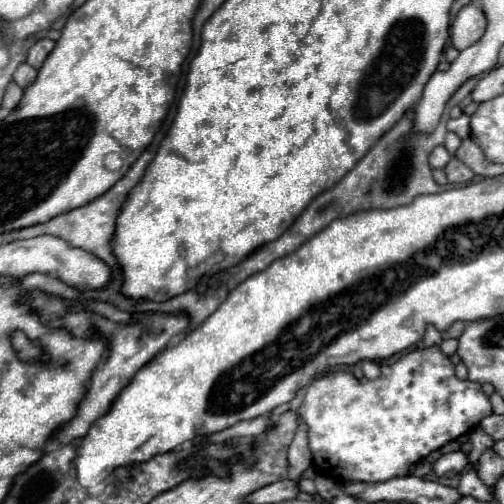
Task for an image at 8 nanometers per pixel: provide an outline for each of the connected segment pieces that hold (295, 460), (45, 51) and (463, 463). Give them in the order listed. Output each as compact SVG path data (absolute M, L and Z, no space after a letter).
M298 418L298 430L296 436L288 448L288 462L290 462L290 478L294 482L300 480L300 476L312 466L312 454L308 448L308 428L302 418Z
M42 38L42 40L38 40L32 48L30 48L30 52L28 52L28 64L32 66L32 68L40 68L42 64L44 64L44 60L48 58L48 54L54 50L54 40L50 40L50 38Z
M462 450L442 454L434 464L434 472L438 476L456 476L456 474L464 472L466 468L468 468L468 454Z

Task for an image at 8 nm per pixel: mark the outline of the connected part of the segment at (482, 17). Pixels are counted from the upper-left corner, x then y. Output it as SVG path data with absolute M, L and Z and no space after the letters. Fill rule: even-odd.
M474 2L464 6L458 12L458 16L456 16L456 20L452 22L452 28L450 28L452 30L452 44L458 50L464 50L464 48L476 44L482 38L486 24L488 24L486 14L480 6L476 6Z

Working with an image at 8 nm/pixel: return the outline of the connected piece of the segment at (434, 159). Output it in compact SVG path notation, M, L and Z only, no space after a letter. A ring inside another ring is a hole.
M436 146L430 154L430 166L432 168L444 168L448 164L448 160L450 160L450 154L444 146Z

